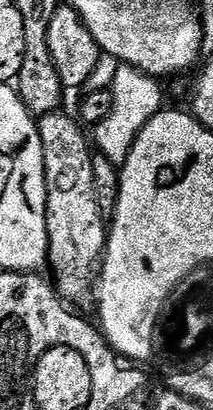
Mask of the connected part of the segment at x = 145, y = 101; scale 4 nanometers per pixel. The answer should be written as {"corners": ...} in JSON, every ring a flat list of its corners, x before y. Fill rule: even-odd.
{"corners":[[120,64,117,69,112,76,112,84,110,83,112,94,110,114,106,114,102,122,94,125,94,148,97,153,104,155,113,164,122,166,126,158,130,158,130,150,138,134,142,134,146,122,150,122,150,118,158,115,165,104,164,92,160,89,161,81,157,77,148,76,129,64]]}

